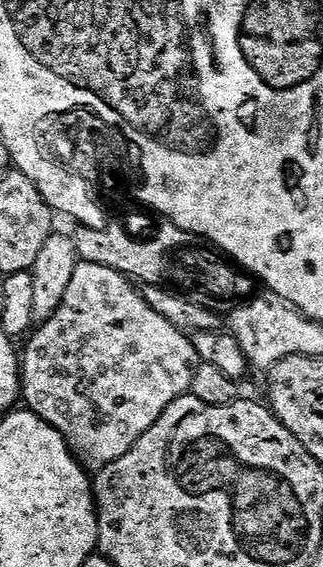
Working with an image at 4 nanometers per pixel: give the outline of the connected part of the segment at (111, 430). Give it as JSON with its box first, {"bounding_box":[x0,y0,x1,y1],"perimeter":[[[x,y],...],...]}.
{"bounding_box":[21,261,200,471],"perimeter":[[[80,261],[61,307],[38,328],[21,349],[22,404],[62,435],[69,451],[88,471],[101,470],[121,459],[161,419],[165,407],[190,390],[193,371],[200,362],[190,336],[157,315],[131,278],[97,263]]]}

